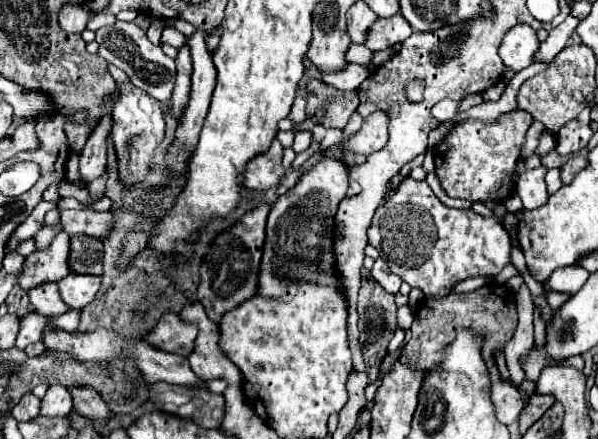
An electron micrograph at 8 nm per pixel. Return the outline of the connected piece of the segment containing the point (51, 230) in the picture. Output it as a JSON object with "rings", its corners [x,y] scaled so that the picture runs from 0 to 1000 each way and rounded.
{"rings":[[[99,508],[92,517],[82,517],[82,513],[72,513],[69,526],[59,531],[59,549],[62,549],[62,567],[72,567],[79,563],[79,554],[85,554],[85,544],[92,540],[95,526],[102,526],[105,517],[99,517]]]}

